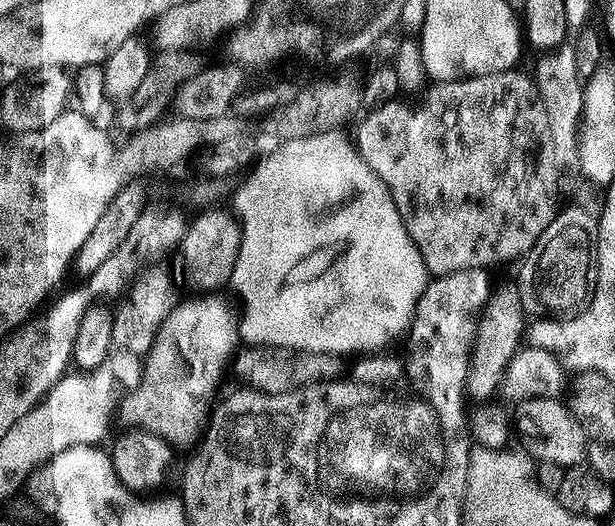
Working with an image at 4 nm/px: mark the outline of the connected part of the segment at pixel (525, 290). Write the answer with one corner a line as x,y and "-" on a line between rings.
574,204
558,209
543,236
520,259
515,285
526,315
560,320
580,314
589,304
597,277
597,218

